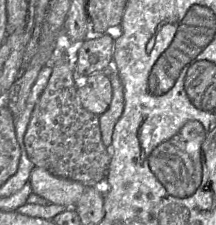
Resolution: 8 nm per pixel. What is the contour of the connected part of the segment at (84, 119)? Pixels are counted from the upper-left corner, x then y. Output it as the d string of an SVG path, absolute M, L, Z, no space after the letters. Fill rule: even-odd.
M63 31L59 38L59 46L63 46L67 49L67 52L61 56L61 52L58 55L56 48L54 50L54 67L48 83L33 110L24 136L25 149L35 167L44 168L55 176L80 182L86 187L102 185L105 189L111 149L106 147L102 141L99 116L86 110L78 97L78 86L74 79L76 58L74 50L71 51L71 46Z

